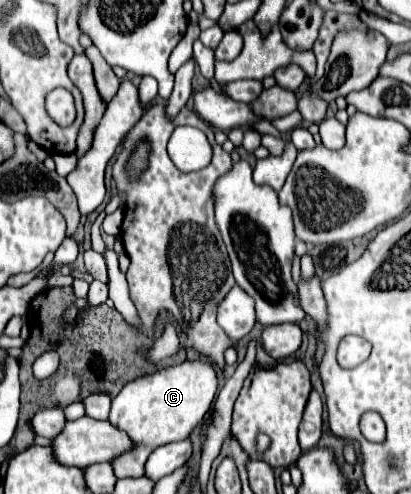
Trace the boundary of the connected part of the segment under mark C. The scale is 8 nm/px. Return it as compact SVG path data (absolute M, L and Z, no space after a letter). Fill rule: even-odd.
M204 358L186 360L178 366L158 370L126 384L122 392L112 400L108 420L112 426L124 430L130 436L136 450L128 450L122 456L110 460L116 478L144 476L144 460L148 460L150 452L154 452L162 444L186 440L188 434L204 420L204 416L212 408L216 392L216 370Z

